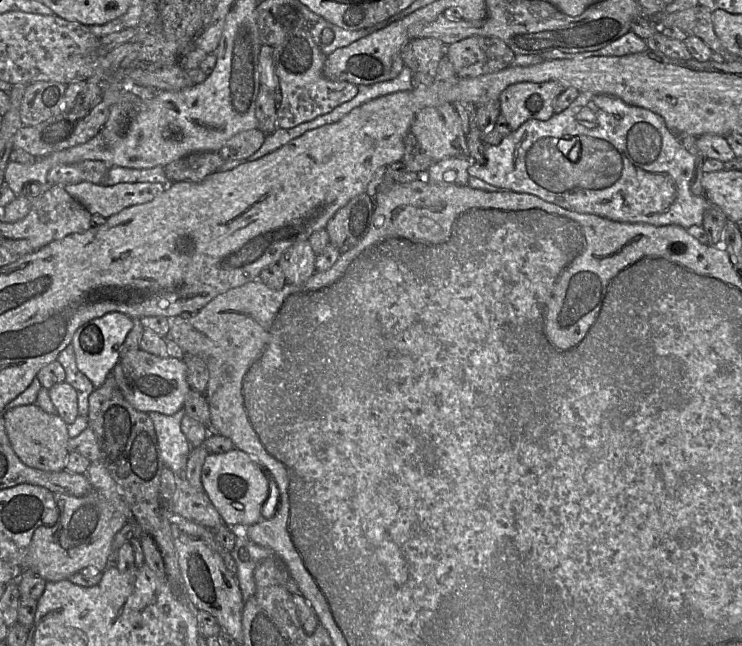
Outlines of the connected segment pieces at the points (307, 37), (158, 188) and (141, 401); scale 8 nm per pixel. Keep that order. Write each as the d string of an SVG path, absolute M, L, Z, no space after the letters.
M307 28L294 31L274 47L273 61L281 88L281 101L276 108L278 127L293 128L331 112L357 95L357 85L347 81L333 81L323 75L325 58L326 55Z
M81 182L64 189L92 215L98 214L108 219L125 208L152 201L166 190L166 185L151 182L115 185Z
M142 349L130 351L121 356L113 367L115 377L125 399L142 412L159 412L173 415L184 407L186 396L191 390L187 380L187 367L183 360L168 357L161 358Z

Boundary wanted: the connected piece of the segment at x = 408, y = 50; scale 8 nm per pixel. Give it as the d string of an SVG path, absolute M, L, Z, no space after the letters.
M414 38L402 48L401 58L413 73L435 77L440 60L447 56L446 47L436 38Z

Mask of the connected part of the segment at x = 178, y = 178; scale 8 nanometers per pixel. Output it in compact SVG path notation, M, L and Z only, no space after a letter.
M194 152L167 164L164 171L171 183L201 182L217 171L224 162L219 152Z

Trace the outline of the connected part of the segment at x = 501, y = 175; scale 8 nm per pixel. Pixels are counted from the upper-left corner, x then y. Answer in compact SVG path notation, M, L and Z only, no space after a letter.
M580 92L569 107L562 112L552 115L546 121L527 120L517 130L502 138L498 145L486 146L484 154L486 163L484 165L472 163L467 170L469 176L478 178L500 190L530 194L566 210L594 214L616 222L646 223L654 226L678 225L688 229L693 225L702 226L704 211L711 204L705 196L692 194L690 181L693 175L694 156L682 146L678 137L667 128L664 120L648 109L628 105L614 96Z

